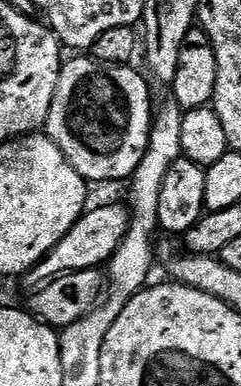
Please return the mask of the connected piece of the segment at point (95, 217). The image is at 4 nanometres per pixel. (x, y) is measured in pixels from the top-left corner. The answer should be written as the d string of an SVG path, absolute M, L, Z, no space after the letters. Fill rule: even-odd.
M125 203L102 204L99 208L91 207L82 213L82 216L60 242L29 272L25 273L27 289L34 290L58 276L67 272L83 272L89 268L101 269L111 258L118 247L121 246L126 231L129 230L131 213Z

